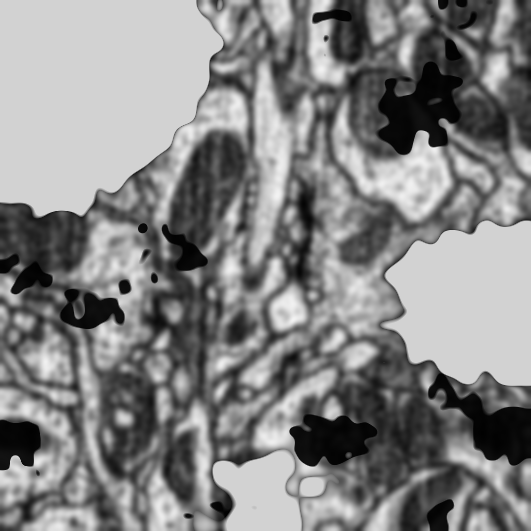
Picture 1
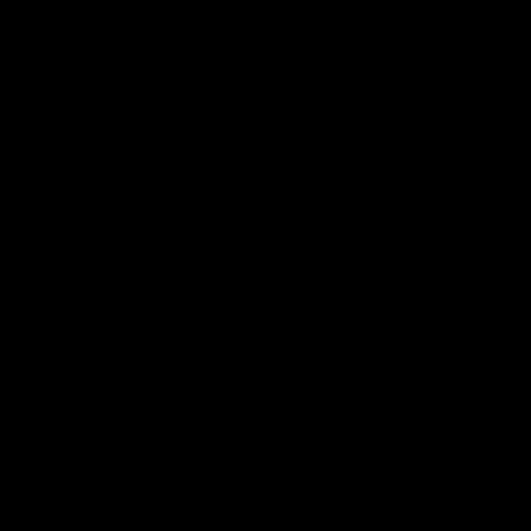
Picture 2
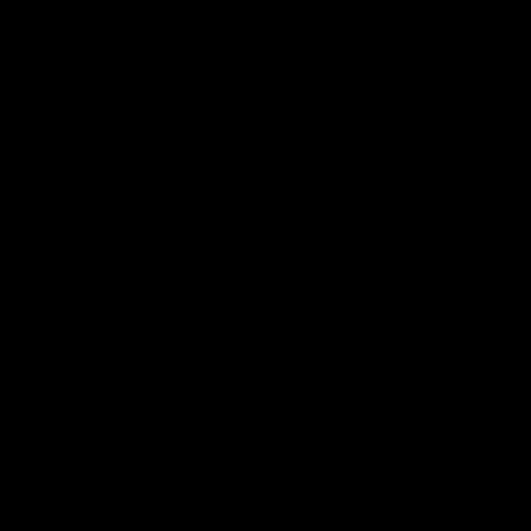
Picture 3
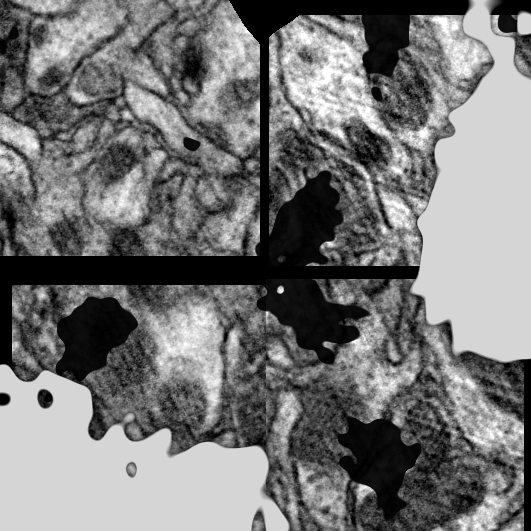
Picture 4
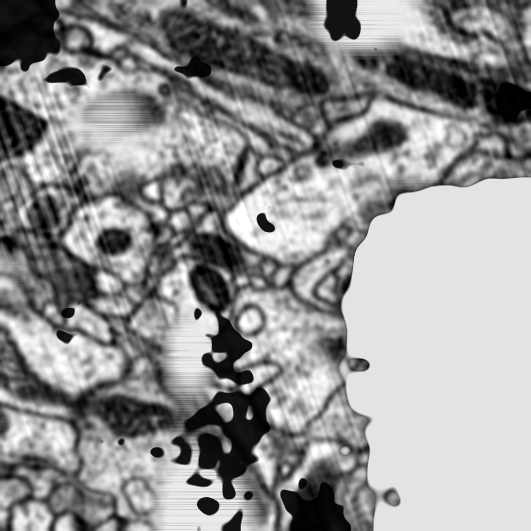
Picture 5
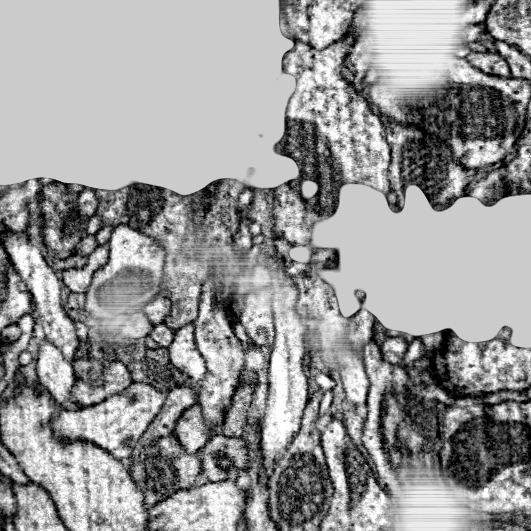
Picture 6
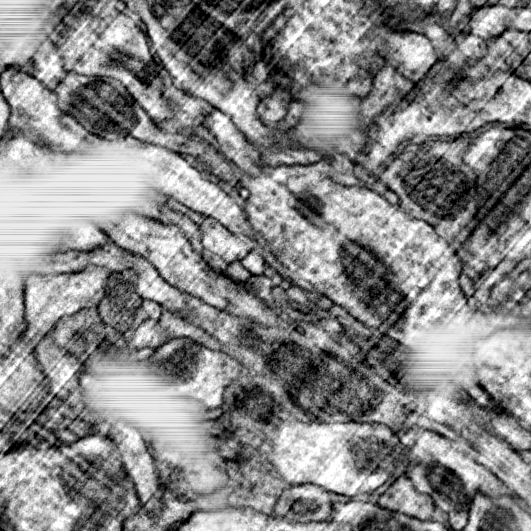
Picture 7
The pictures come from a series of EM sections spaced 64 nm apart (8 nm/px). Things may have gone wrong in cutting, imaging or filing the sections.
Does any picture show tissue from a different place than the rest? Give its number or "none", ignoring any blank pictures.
5

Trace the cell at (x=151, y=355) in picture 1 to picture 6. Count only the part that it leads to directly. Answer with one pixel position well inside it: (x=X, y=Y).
(x=393, y=350)

